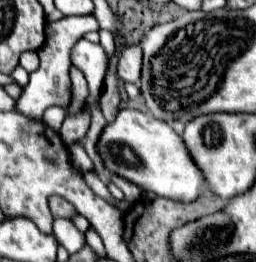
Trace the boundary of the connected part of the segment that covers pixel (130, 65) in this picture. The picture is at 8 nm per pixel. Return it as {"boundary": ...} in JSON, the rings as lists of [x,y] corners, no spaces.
{"boundary":[[[140,45],[124,47],[120,63],[118,63],[118,75],[122,81],[138,83],[140,79],[140,67],[142,67],[142,51]]]}

